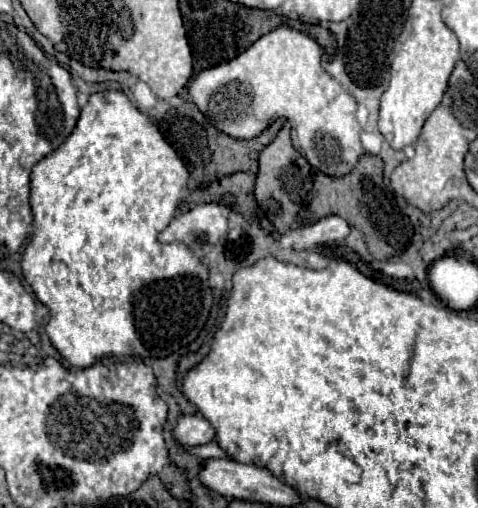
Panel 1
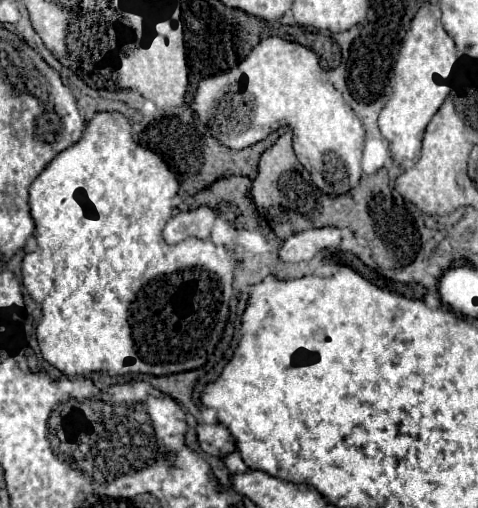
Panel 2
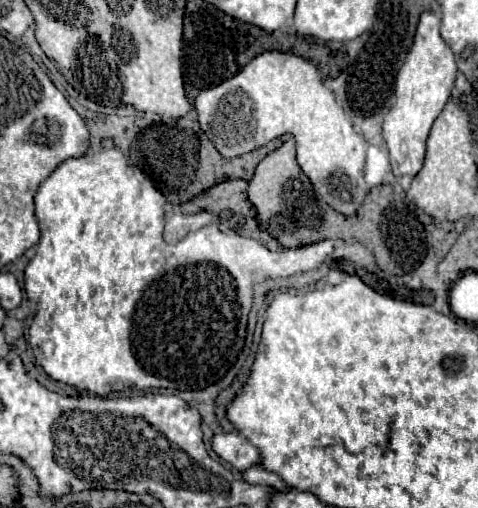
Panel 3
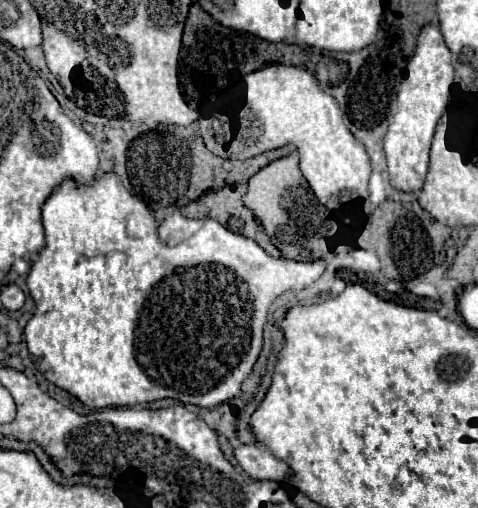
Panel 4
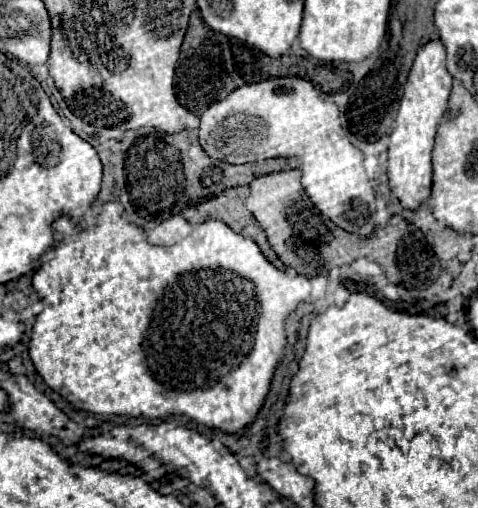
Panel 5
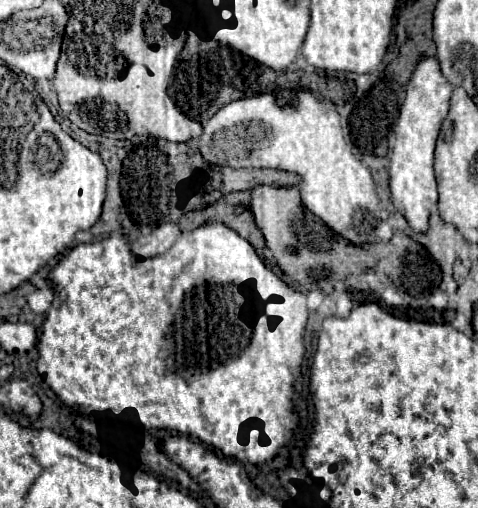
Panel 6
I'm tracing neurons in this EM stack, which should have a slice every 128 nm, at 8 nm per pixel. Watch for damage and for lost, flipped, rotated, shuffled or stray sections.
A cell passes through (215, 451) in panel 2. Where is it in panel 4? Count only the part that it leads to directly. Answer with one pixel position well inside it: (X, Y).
(259, 463)

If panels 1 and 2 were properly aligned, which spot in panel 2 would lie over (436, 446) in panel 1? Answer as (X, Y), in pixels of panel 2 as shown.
(436, 446)

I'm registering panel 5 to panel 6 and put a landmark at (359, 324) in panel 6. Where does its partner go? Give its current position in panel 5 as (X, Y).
(359, 324)

